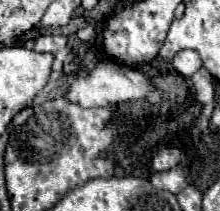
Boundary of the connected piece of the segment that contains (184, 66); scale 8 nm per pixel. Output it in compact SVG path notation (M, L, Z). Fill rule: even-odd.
M181 50L181 52L173 58L173 66L175 66L175 70L177 70L181 76L189 78L189 76L193 76L193 74L203 66L203 62L201 62L201 58L199 58L199 54L197 54L195 50Z

